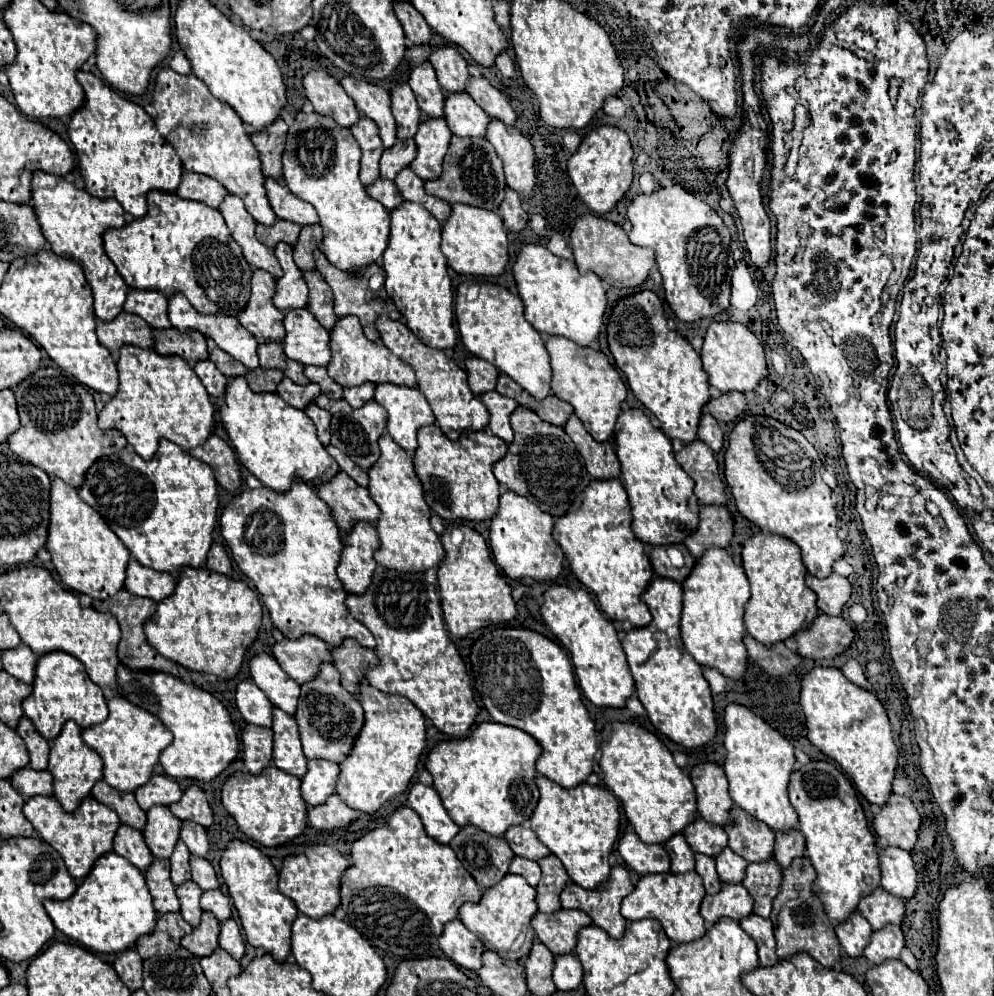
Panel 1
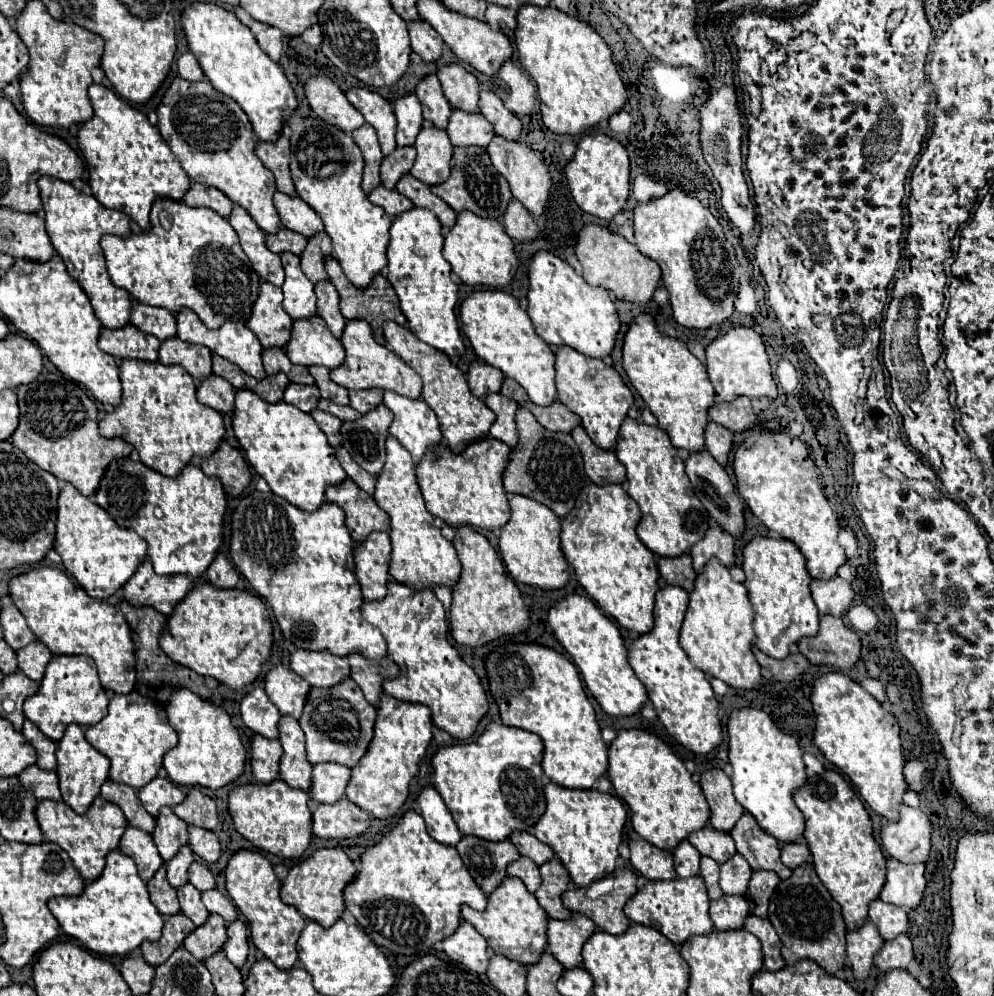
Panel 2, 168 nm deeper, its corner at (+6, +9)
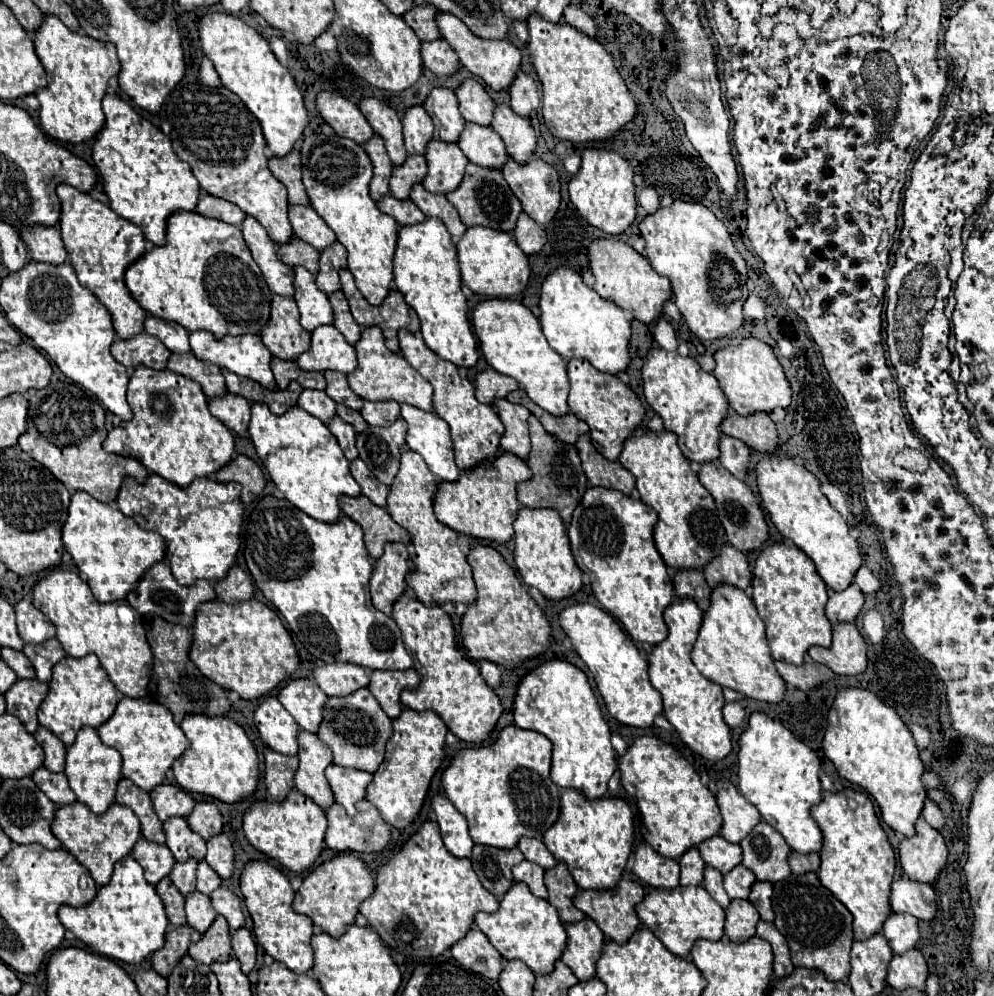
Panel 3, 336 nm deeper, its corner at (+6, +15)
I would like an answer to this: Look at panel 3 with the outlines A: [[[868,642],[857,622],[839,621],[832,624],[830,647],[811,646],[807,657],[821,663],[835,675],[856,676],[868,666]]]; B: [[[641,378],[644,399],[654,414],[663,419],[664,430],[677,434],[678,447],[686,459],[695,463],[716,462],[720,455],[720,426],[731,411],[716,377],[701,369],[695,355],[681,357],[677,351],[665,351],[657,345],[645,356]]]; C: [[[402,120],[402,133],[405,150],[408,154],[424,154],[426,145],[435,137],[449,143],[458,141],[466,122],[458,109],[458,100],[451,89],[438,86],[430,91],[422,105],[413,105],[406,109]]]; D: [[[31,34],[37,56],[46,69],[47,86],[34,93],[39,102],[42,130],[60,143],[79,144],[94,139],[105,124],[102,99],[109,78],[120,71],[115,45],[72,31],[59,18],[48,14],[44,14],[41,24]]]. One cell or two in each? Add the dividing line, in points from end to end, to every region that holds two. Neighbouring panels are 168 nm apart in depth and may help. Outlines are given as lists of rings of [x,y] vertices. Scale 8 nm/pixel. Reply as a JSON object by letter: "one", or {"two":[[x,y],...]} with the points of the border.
{"A":"one","B":"one","C":{"two":[[422,105],[432,121],[435,136]]},"D":"one"}

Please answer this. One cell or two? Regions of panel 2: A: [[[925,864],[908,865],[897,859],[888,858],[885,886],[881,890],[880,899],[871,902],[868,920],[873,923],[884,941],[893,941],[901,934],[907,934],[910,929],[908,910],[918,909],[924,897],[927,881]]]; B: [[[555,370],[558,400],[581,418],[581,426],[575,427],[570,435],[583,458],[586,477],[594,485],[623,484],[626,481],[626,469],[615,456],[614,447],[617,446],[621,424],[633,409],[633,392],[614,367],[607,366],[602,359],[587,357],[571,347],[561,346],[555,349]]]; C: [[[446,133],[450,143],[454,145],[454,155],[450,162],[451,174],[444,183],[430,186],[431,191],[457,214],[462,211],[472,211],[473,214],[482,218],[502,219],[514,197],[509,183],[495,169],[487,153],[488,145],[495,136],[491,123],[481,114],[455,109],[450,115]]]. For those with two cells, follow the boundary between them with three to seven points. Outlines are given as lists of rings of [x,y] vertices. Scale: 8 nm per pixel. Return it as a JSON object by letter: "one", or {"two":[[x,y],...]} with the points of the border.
{"A":{"two":[[880,897],[884,902],[902,907],[906,911]]},"B":{"two":[[582,425],[586,434],[597,446],[602,449],[613,450]]},"C":{"two":[[454,148],[456,146],[474,145],[481,146],[486,150]]}}

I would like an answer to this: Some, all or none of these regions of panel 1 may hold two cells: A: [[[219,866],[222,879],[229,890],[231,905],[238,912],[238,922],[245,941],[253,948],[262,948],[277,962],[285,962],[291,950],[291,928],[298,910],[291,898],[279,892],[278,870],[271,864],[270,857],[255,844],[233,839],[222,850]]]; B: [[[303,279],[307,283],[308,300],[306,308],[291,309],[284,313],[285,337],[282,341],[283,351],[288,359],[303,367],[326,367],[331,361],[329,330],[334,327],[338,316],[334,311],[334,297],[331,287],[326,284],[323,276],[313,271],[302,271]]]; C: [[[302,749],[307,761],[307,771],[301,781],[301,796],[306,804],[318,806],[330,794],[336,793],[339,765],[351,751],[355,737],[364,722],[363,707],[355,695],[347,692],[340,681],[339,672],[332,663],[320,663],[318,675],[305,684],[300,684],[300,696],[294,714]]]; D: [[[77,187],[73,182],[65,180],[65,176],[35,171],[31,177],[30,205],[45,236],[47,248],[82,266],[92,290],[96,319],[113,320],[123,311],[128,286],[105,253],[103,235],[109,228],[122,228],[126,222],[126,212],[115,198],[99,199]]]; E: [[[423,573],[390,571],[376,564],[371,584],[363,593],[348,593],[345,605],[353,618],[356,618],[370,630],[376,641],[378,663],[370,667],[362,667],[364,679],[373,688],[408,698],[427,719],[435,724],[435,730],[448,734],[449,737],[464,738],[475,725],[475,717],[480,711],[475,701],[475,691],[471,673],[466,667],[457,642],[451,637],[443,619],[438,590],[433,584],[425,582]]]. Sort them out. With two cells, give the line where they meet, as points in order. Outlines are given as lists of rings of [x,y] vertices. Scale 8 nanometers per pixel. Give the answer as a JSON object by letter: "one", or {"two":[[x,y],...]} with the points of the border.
{"A":"one","B":{"two":[[305,308],[314,315],[316,320],[327,331]]},"C":{"two":[[308,759],[324,758],[337,763]]},"D":"one","E":"one"}

